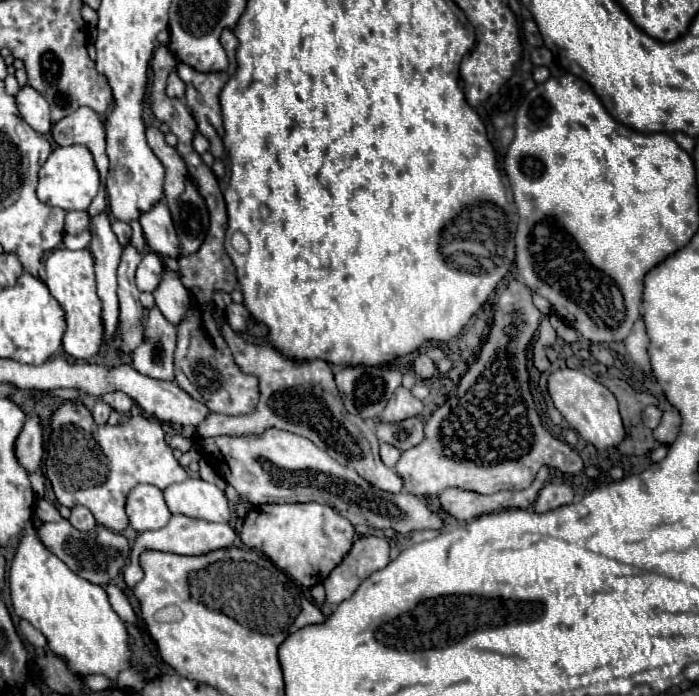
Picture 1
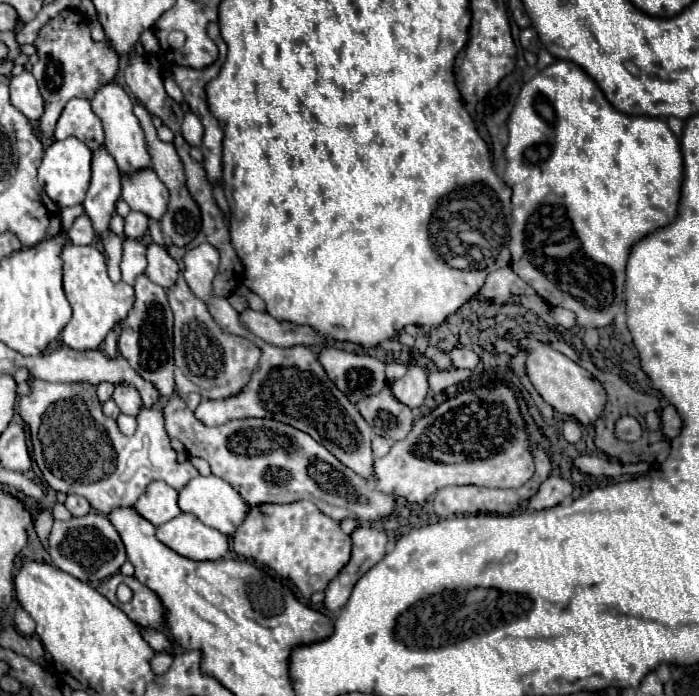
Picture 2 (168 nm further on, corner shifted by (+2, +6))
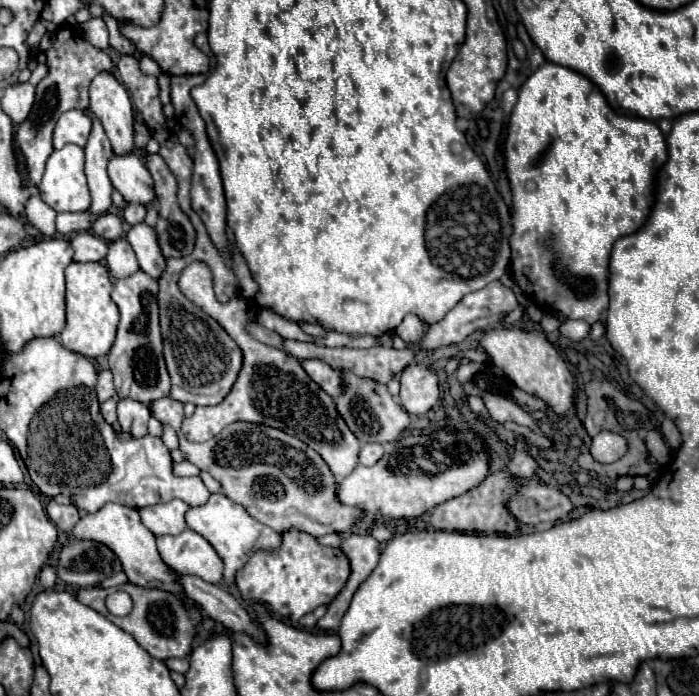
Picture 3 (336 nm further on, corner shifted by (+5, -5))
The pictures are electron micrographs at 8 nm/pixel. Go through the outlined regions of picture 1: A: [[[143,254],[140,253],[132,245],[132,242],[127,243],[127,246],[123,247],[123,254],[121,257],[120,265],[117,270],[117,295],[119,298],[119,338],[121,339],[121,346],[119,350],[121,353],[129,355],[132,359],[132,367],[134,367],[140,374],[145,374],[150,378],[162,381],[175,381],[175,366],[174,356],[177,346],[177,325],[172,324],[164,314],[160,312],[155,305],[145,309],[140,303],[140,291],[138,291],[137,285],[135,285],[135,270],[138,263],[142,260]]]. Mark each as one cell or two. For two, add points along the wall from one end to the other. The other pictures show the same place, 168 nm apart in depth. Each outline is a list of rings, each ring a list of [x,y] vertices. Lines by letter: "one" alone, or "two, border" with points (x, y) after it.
A: two, border (147, 309), (145, 320), (142, 323), (142, 339), (131, 350), (129, 355)

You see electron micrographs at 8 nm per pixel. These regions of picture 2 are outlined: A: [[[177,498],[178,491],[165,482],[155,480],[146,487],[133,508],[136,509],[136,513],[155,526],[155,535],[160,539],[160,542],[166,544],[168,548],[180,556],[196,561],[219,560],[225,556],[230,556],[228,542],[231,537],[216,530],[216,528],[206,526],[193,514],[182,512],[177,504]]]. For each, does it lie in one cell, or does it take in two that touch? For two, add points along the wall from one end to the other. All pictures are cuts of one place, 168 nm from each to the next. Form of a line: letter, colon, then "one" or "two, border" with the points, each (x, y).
A: two, border (181, 511), (179, 514), (155, 527)

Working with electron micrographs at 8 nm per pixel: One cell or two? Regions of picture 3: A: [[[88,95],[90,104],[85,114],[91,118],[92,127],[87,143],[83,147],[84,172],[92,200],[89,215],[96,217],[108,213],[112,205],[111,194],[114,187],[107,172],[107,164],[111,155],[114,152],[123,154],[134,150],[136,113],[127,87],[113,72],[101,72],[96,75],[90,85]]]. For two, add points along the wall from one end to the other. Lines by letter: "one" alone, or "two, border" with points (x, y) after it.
A: two, border (88, 109), (98, 118), (114, 151)

